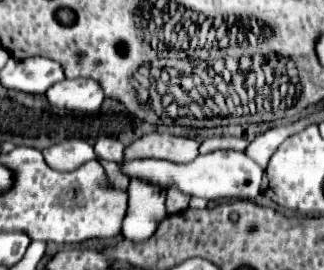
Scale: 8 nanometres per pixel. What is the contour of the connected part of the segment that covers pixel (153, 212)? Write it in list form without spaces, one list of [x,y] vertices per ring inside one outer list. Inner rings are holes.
[[[130,179],[128,197],[130,201],[122,225],[122,237],[134,243],[146,241],[146,237],[152,237],[160,221],[166,217],[166,209],[164,209],[166,191],[152,183]]]

